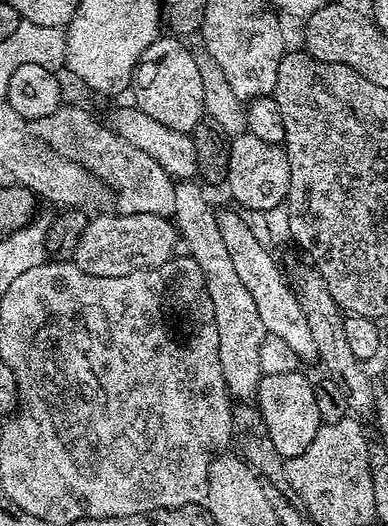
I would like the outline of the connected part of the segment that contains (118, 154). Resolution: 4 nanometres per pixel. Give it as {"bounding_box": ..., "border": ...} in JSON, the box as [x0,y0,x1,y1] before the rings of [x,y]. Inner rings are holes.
{"bounding_box":[34,105,176,217],"border":[[[61,105],[50,117],[35,120],[34,134],[41,144],[63,159],[82,165],[100,180],[114,196],[114,207],[119,214],[154,213],[165,217],[175,216],[174,189],[176,183],[154,157],[142,153],[128,141],[118,137],[109,126],[99,123],[88,111],[80,107]]]}

